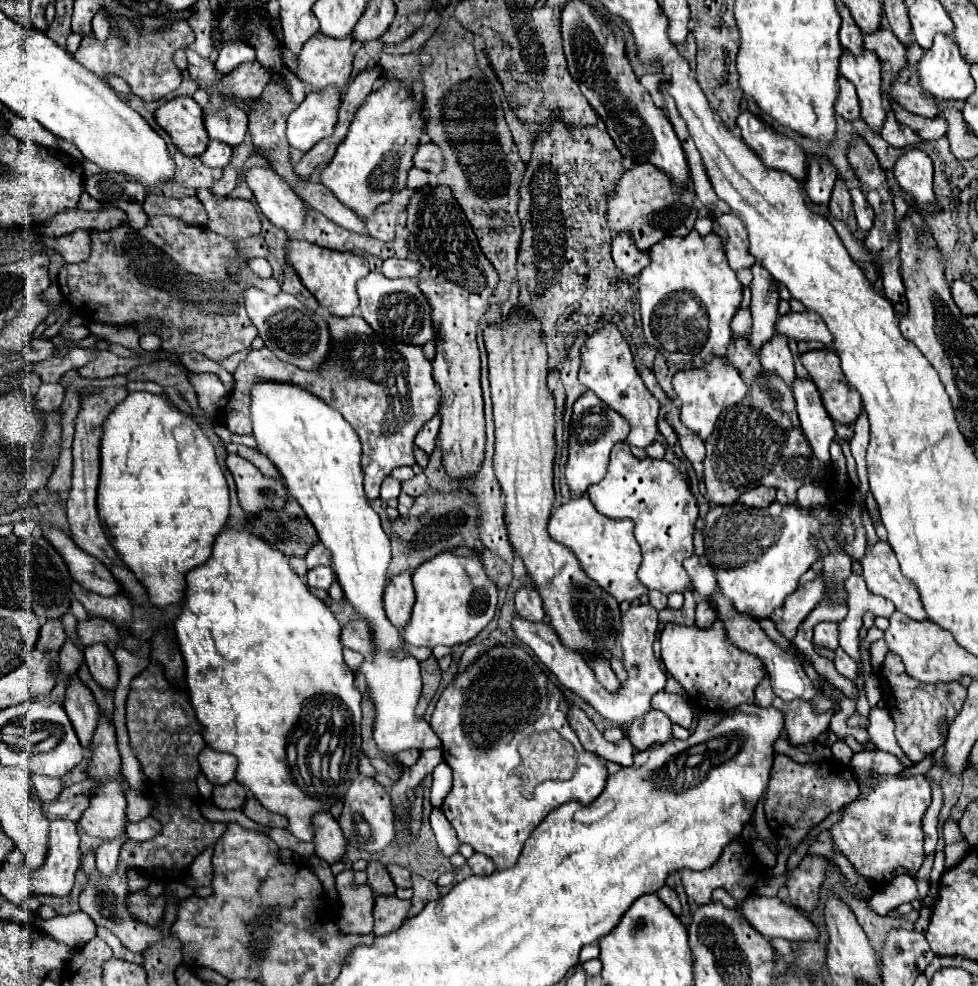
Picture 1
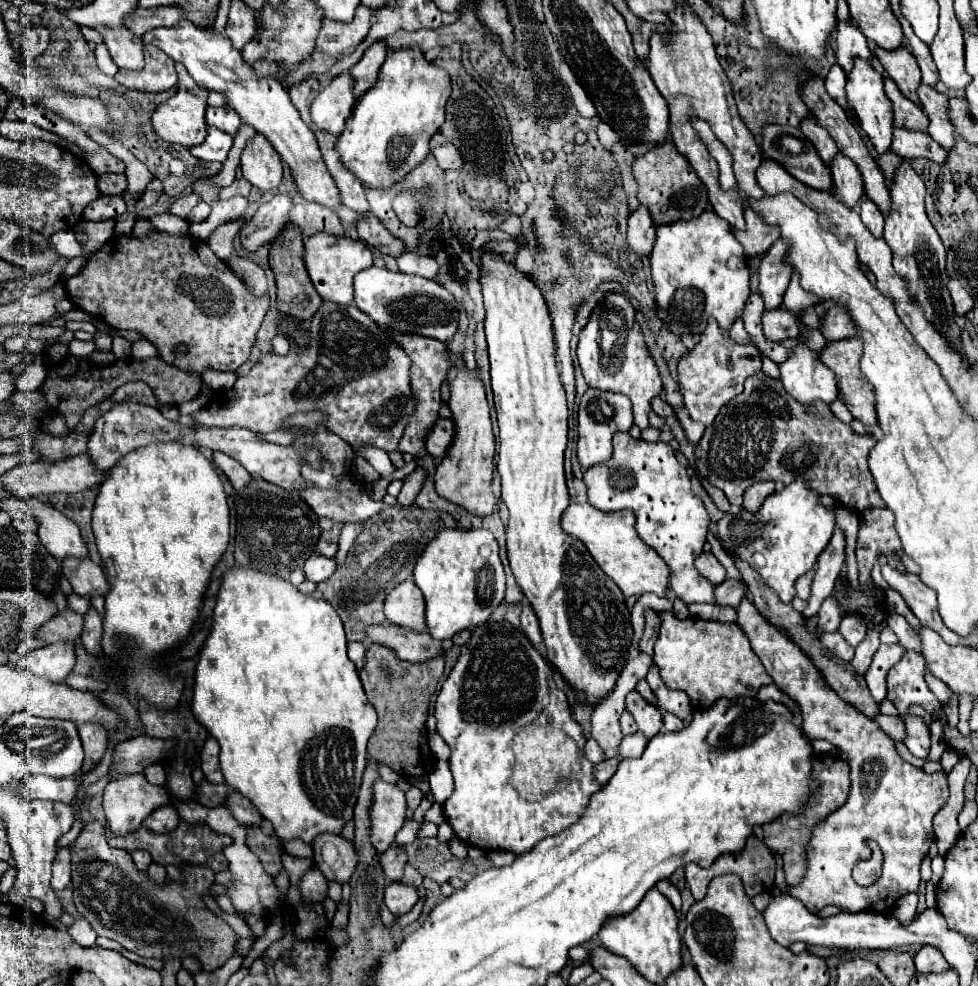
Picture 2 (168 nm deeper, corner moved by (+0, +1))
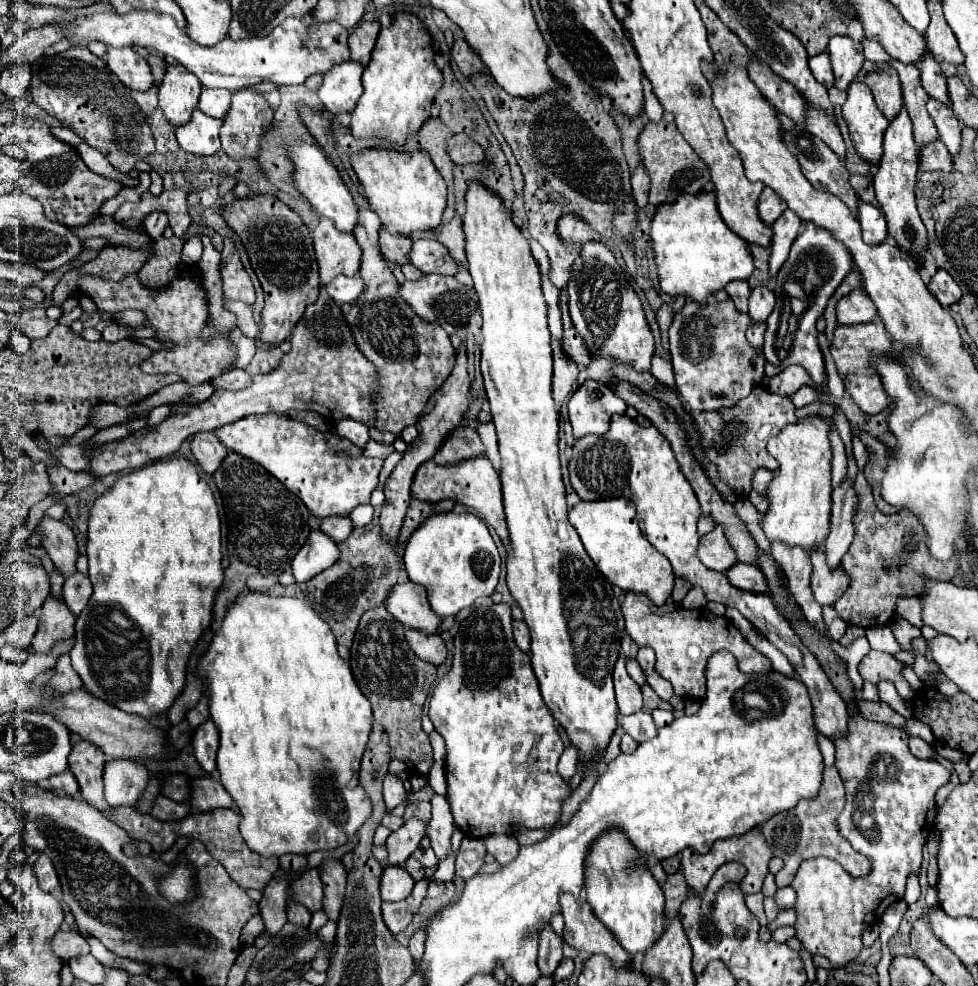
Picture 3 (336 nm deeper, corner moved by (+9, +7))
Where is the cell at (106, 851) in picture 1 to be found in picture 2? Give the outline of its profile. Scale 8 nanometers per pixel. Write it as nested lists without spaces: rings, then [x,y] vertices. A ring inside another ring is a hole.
[[[143,773],[121,775],[121,779],[113,779],[113,781],[109,781],[109,785],[105,787],[105,793],[103,793],[103,809],[105,809],[107,821],[111,825],[111,831],[115,835],[125,835],[125,833],[139,829],[143,819],[165,803],[169,803],[167,791],[163,787],[151,785]]]

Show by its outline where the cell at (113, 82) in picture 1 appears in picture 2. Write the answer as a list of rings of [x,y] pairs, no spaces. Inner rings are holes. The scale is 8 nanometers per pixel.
[[[104,43],[97,44],[94,50],[99,69],[110,77],[114,77],[119,68],[112,62],[107,47]]]

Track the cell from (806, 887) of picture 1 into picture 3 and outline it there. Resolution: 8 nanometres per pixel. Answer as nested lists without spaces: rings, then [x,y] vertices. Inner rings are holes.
[[[850,715],[848,731],[842,737],[834,737],[836,747],[836,767],[846,787],[846,805],[836,819],[838,833],[850,841],[854,851],[872,859],[872,871],[868,877],[850,877],[840,863],[828,857],[808,859],[800,865],[792,889],[798,895],[796,901],[796,937],[802,941],[804,949],[812,955],[824,955],[834,967],[842,967],[858,957],[862,949],[862,931],[866,925],[878,923],[882,913],[896,901],[904,897],[906,877],[920,871],[922,847],[934,827],[936,817],[936,791],[950,781],[950,771],[932,759],[916,759],[908,753],[908,733],[892,725],[868,721],[860,715]]]

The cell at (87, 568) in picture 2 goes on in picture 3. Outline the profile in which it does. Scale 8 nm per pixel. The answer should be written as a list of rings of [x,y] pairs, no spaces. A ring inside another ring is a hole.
[[[42,519],[36,525],[36,531],[44,533],[42,547],[50,555],[54,567],[64,577],[72,577],[76,573],[76,559],[78,559],[78,545],[72,529],[64,521]]]

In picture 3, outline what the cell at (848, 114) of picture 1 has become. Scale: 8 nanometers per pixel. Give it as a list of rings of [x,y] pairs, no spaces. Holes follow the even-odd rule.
[[[820,53],[820,55],[810,57],[810,69],[812,69],[816,81],[822,83],[826,89],[834,87],[834,71],[832,71],[828,53]]]

